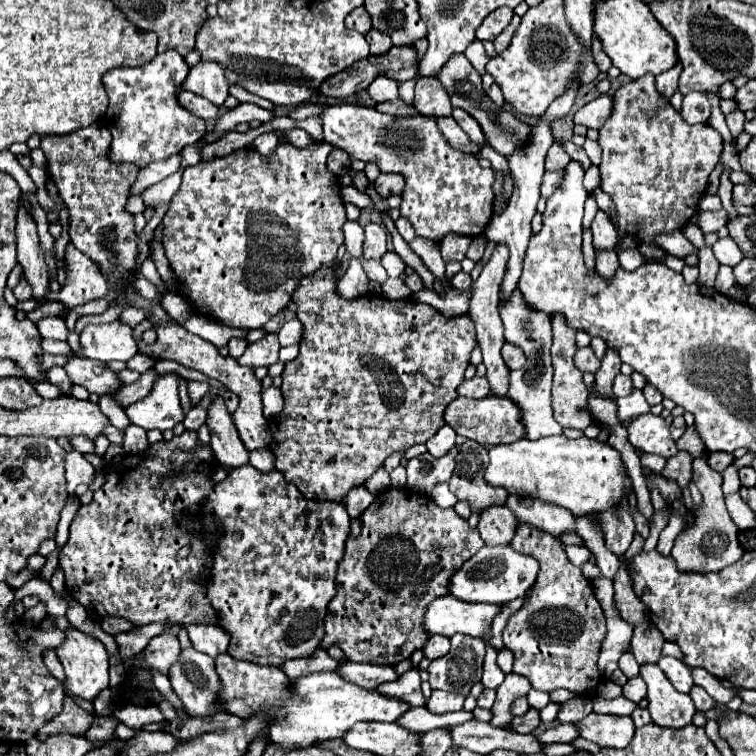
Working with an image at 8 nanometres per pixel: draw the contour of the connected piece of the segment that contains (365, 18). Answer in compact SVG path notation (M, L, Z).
M358 7L354 9L348 17L346 17L346 27L348 29L354 29L358 33L368 33L372 29L372 21L370 21L370 15L368 11L364 11L364 7Z

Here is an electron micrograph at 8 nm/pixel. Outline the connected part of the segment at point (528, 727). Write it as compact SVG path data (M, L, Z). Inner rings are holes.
M528 709L526 715L512 719L510 731L516 731L516 733L532 733L538 727L538 723L540 723L538 711L536 709Z

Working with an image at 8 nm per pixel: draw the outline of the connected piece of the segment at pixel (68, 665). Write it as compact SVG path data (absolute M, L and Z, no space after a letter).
M68 627L64 643L58 645L54 651L56 651L58 661L64 667L66 685L68 685L68 691L72 695L76 695L80 699L86 699L86 701L94 701L94 697L104 687L108 687L108 667L110 667L108 665L108 653L106 653L104 645L96 637L86 635L82 631L78 631L76 627Z

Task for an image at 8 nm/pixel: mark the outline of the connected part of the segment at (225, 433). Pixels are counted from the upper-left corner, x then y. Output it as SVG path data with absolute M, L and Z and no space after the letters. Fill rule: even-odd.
M214 397L208 405L206 425L212 435L212 453L222 465L240 467L248 463L248 449L244 449L222 397Z

